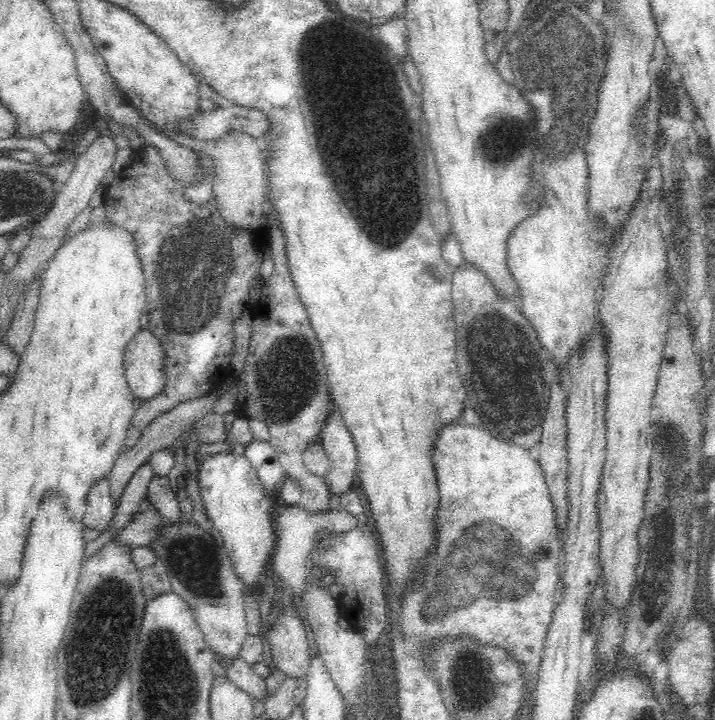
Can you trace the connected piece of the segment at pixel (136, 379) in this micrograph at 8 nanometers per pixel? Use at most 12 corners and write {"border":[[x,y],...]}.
{"border":[[140,329],[124,355],[128,385],[139,401],[166,384],[165,350]]}

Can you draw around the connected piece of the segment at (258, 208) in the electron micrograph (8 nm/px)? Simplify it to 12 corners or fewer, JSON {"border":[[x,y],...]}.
{"border":[[154,130],[204,152],[216,167],[218,216],[230,229],[264,229],[268,186],[262,139],[217,140]]}

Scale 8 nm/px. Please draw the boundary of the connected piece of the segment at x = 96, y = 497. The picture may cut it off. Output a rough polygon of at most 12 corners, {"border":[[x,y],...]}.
{"border":[[108,477],[88,493],[83,525],[104,532],[112,520]]}

